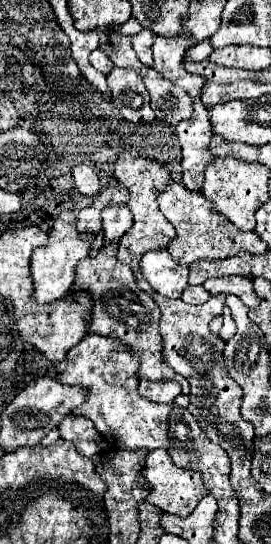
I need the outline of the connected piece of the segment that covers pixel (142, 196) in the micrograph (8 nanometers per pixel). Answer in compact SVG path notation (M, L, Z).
M131 153L119 155L119 161L115 163L115 177L129 189L129 209L133 213L133 227L121 237L119 241L118 259L129 265L135 273L135 277L141 277L139 271L139 259L143 253L167 247L167 241L173 239L175 229L173 225L163 217L163 213L157 207L157 193L171 181L171 173L159 165L153 159L137 157Z

